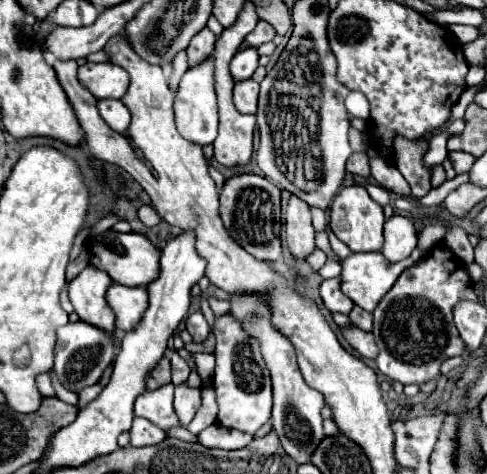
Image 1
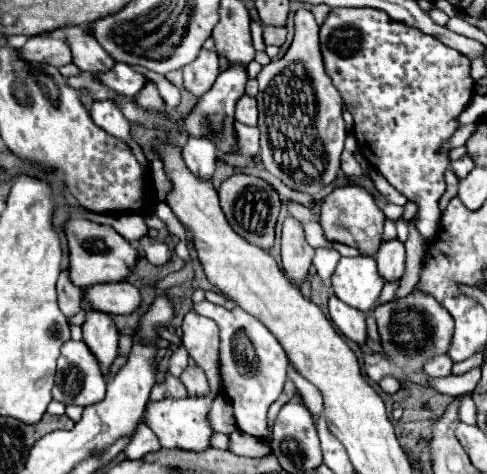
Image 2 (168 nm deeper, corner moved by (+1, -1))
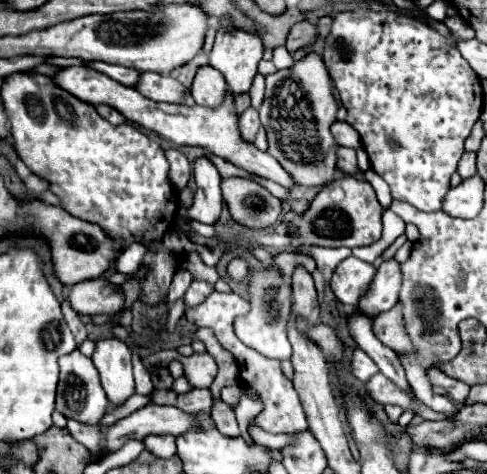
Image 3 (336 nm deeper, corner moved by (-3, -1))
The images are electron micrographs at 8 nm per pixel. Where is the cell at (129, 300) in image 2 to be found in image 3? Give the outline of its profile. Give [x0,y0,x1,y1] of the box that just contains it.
[66,279,124,315]

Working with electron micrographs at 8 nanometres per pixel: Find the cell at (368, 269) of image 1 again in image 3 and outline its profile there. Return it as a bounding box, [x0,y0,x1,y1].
[330,257,376,305]

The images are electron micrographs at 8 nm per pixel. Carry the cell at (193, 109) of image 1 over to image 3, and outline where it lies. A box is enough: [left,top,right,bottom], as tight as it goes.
[176,157,222,225]

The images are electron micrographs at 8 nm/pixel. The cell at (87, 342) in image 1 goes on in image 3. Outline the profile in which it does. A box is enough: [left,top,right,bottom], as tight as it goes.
[56,351,108,425]

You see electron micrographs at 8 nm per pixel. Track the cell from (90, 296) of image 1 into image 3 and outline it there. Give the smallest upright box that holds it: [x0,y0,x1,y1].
[92,337,134,405]

